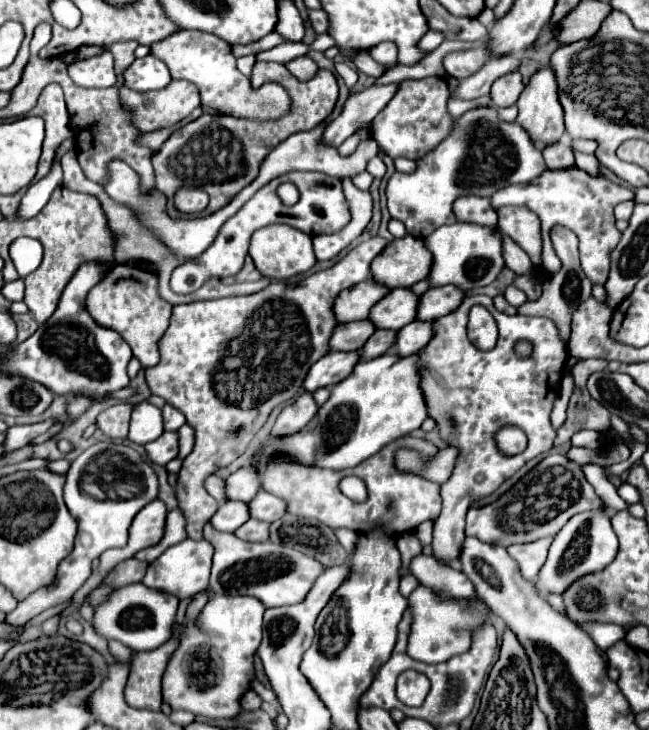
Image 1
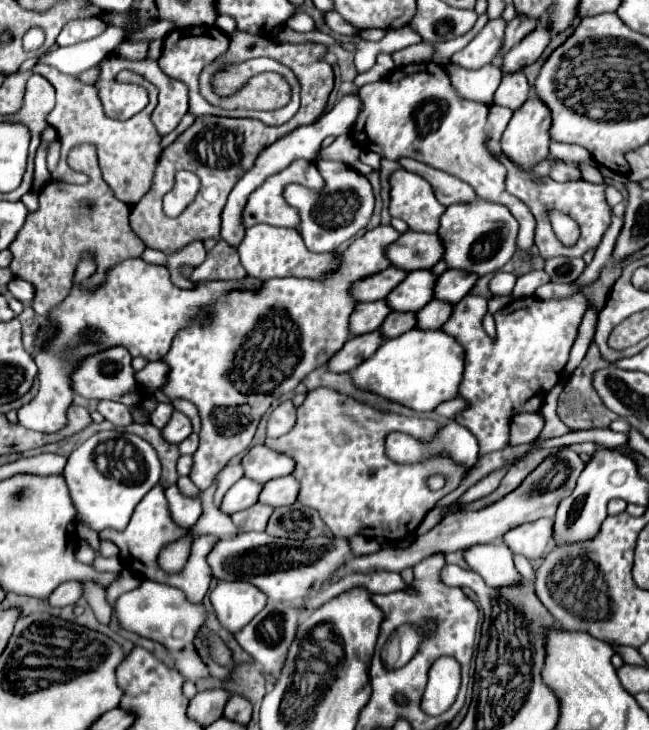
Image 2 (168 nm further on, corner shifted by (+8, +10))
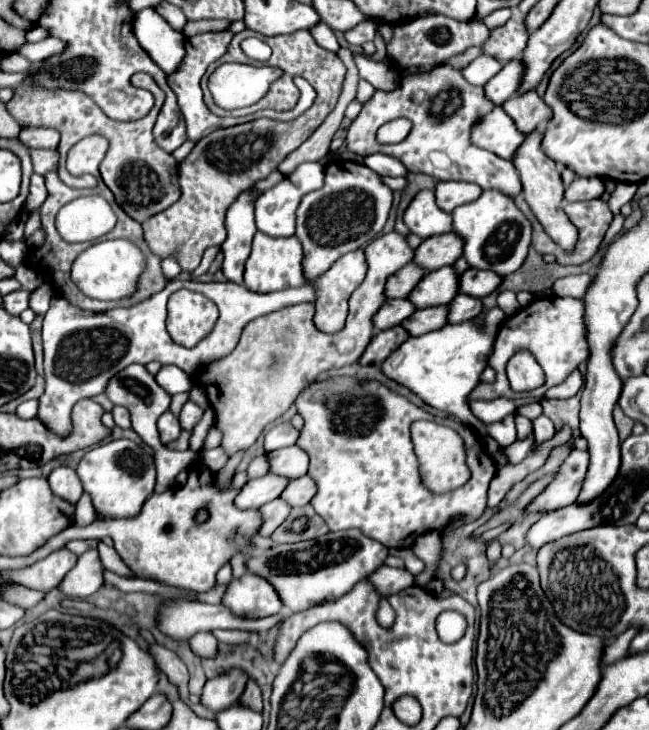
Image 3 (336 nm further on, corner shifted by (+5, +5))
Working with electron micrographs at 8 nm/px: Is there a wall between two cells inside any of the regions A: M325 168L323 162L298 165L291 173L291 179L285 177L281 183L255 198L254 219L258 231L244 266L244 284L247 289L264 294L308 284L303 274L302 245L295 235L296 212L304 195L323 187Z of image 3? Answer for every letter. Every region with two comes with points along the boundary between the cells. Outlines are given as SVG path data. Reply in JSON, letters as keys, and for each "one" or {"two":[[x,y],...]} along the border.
{"A":{"two":[[258,230],[276,237],[294,235]]}}

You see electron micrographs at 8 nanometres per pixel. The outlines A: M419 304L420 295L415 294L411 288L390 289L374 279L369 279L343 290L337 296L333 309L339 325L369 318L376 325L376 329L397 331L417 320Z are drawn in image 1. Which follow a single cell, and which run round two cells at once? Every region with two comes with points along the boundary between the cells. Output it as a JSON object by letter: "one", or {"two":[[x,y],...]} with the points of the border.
{"A":{"two":[[391,289],[369,311],[369,317]]}}

